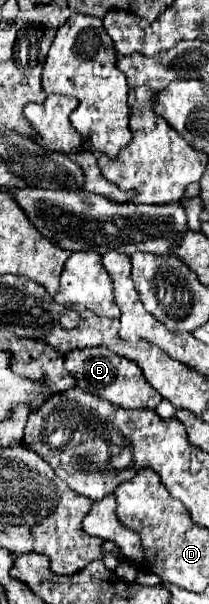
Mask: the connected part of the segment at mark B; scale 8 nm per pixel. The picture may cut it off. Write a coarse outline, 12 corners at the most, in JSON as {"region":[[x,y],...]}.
{"region":[[103,348],[65,356],[77,386],[121,408],[161,394],[141,368]]}

